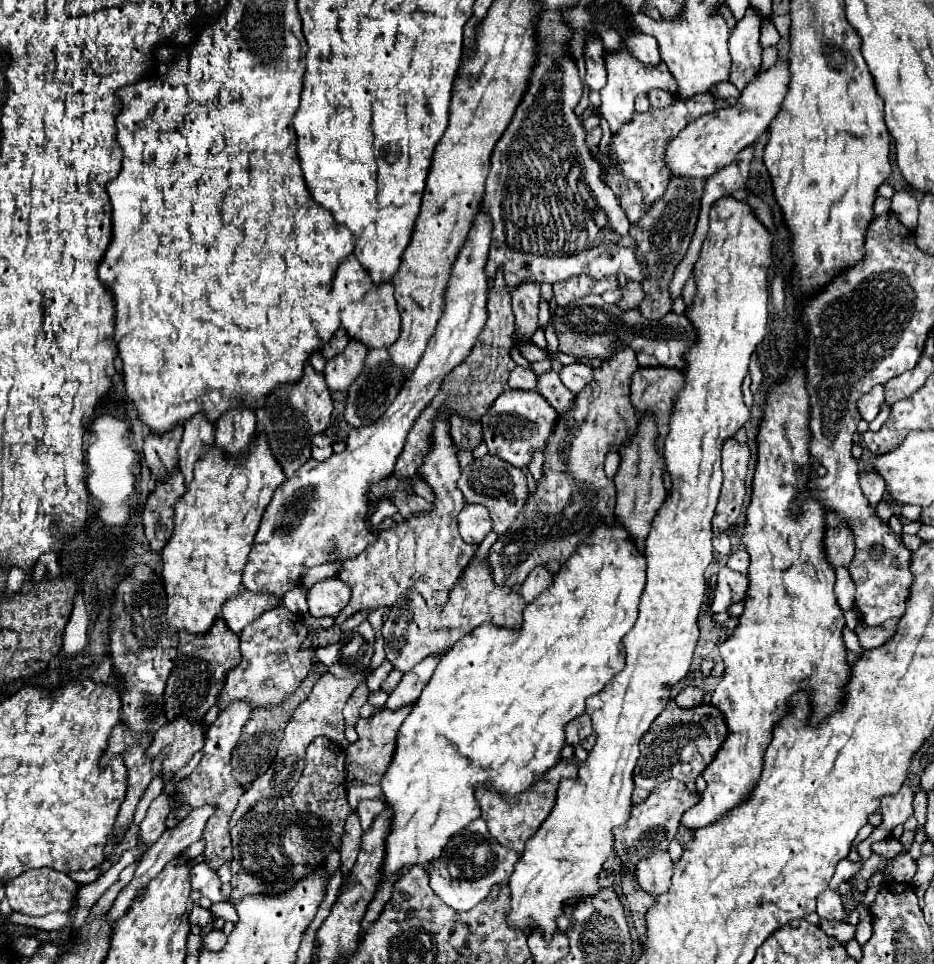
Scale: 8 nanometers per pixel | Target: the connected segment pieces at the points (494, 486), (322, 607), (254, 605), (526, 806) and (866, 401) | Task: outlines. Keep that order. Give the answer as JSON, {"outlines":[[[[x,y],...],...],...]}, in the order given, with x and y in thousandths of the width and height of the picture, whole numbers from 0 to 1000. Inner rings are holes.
{"outlines":[[[[524,470],[515,476],[506,476],[504,482],[494,487],[491,507],[496,509],[500,522],[513,522],[524,528],[524,534],[528,540],[528,551],[534,555],[547,547],[554,532],[562,524],[562,518],[566,511],[562,491],[556,484],[549,484],[547,480],[543,480],[530,472],[524,472]]],[[[363,596],[344,601],[329,613],[331,636],[335,640],[359,640],[374,626],[376,609],[363,601]]],[[[258,611],[252,621],[243,621],[239,626],[239,642],[249,657],[258,657],[258,652],[294,630],[294,621],[290,617],[269,617],[269,613]]],[[[601,787],[594,796],[590,796],[590,800],[586,800],[586,804],[581,804],[581,808],[577,808],[577,812],[573,812],[573,816],[569,816],[569,821],[560,821],[560,825],[556,829],[539,829],[539,825],[534,825],[530,821],[517,821],[517,816],[513,816],[513,821],[509,821],[509,823],[511,823],[511,831],[515,835],[515,848],[521,852],[526,868],[532,870],[539,879],[545,879],[558,887],[566,868],[573,866],[573,862],[579,858],[584,848],[590,843],[590,839],[594,835],[599,810],[603,806],[616,808],[616,804],[618,804],[618,794]]],[[[937,399],[937,401],[933,404],[933,408],[924,410],[924,412],[920,414],[920,418],[918,418],[918,420],[920,420],[920,426],[922,426],[922,433],[924,433],[926,437],[937,435],[945,416],[948,416],[945,399]]]]}

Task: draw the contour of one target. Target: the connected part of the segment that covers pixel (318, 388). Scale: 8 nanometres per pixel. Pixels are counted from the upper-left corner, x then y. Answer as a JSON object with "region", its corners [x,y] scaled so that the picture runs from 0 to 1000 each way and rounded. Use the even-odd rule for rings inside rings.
{"region":[[[333,379],[324,383],[324,393],[316,397],[316,401],[299,401],[299,406],[292,406],[286,418],[273,426],[275,445],[286,451],[290,468],[307,495],[312,495],[333,474],[333,455],[350,445],[354,428],[357,420],[346,387],[339,387]]]}

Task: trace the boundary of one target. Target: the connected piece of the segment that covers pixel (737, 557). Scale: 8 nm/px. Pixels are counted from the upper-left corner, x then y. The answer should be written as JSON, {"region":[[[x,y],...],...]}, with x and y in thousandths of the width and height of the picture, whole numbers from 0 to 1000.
{"region":[[[791,570],[789,574],[785,574],[778,582],[778,588],[791,592],[791,594],[798,594],[800,588],[802,588],[802,578],[800,578],[800,572],[798,570]]]}

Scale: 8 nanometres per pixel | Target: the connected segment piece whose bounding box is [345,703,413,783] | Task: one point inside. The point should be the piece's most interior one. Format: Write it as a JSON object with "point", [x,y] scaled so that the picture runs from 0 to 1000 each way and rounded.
{"point":[394,786]}

